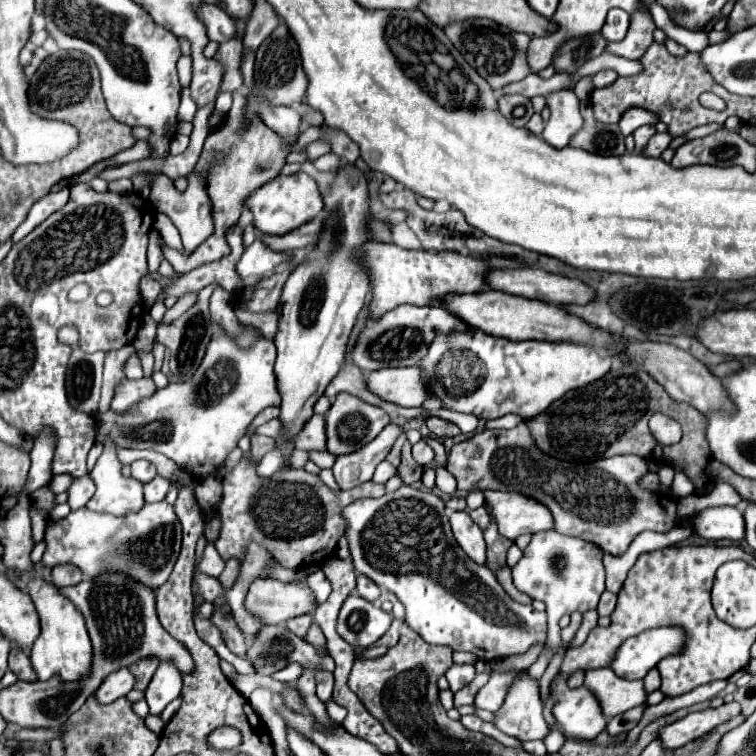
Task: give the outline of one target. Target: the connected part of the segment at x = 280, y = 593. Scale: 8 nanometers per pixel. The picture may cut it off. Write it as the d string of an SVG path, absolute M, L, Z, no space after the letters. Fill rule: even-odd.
M261 578L249 586L245 608L265 624L281 624L289 618L311 614L317 606L305 582L287 584L273 578Z

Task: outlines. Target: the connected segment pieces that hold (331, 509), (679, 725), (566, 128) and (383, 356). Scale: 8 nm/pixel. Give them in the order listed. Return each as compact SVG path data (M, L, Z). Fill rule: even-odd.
M251 436L251 450L239 460L239 464L223 478L223 498L217 506L217 514L221 518L221 532L219 538L215 540L215 548L223 560L243 560L247 554L247 546L251 542L261 542L261 546L271 552L283 568L303 568L309 564L317 564L325 560L327 556L333 556L337 550L337 544L341 540L345 524L341 524L341 508L351 504L353 500L359 498L379 498L385 494L385 484L377 484L373 480L353 488L353 490L331 490L327 488L319 476L309 474L305 470L297 470L291 466L283 466L277 470L271 478L261 478L257 474L257 464L259 460L275 448L275 440L267 436Z
M737 702L723 704L719 708L707 708L701 712L693 712L673 724L663 726L659 730L659 738L663 740L665 748L681 748L687 742L709 734L713 728L717 728L719 724L723 724L739 714L741 714L741 706Z
M557 90L547 94L547 108L551 112L551 118L545 124L541 138L555 148L565 148L573 132L577 132L577 128L583 124L579 100L573 90Z
M397 306L381 320L369 322L365 326L353 350L353 364L359 366L363 372L397 366L417 366L425 358L427 348L437 336L465 330L469 330L469 324L459 320L455 314L449 314L443 306Z

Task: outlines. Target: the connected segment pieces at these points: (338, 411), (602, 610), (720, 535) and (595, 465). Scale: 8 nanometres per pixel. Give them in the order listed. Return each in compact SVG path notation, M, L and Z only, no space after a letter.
M341 392L337 394L333 406L327 412L327 450L333 456L357 452L359 448L369 444L369 440L373 440L389 422L391 422L389 414L379 406L373 406L349 392Z
M605 590L605 592L603 592L603 596L601 596L599 600L599 606L597 606L599 616L609 616L609 614L615 610L616 603L617 594L609 592L609 590Z
M733 506L707 508L695 518L695 530L707 540L735 540L745 538L743 512Z
M521 422L513 430L483 430L469 440L463 440L455 444L449 452L447 470L455 476L459 490L509 490L509 492L521 492L529 494L531 498L541 500L555 518L555 530L565 536L583 538L587 542L597 544L601 550L609 554L623 554L631 540L643 532L669 532L677 524L677 500L671 500L669 496L659 496L657 492L651 492L641 486L641 478L649 474L649 466L641 456L613 456L613 458L599 458L595 462L563 462L551 456L545 456L535 444L533 438Z

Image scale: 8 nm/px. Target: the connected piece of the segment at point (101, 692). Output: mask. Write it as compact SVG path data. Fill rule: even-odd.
M119 668L117 672L111 672L103 680L95 696L101 704L109 704L121 696L127 696L127 692L131 692L133 686L135 686L135 676L129 672L129 668Z

